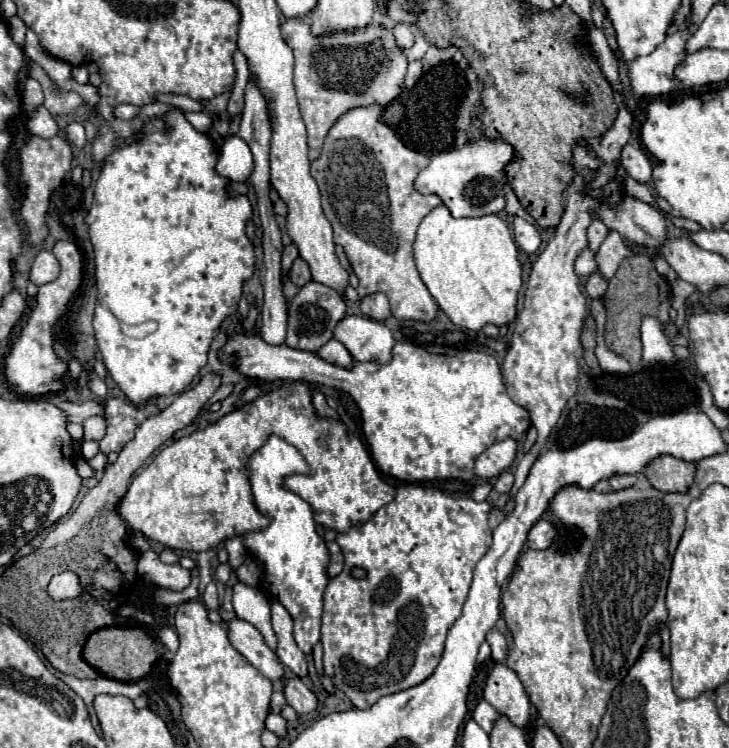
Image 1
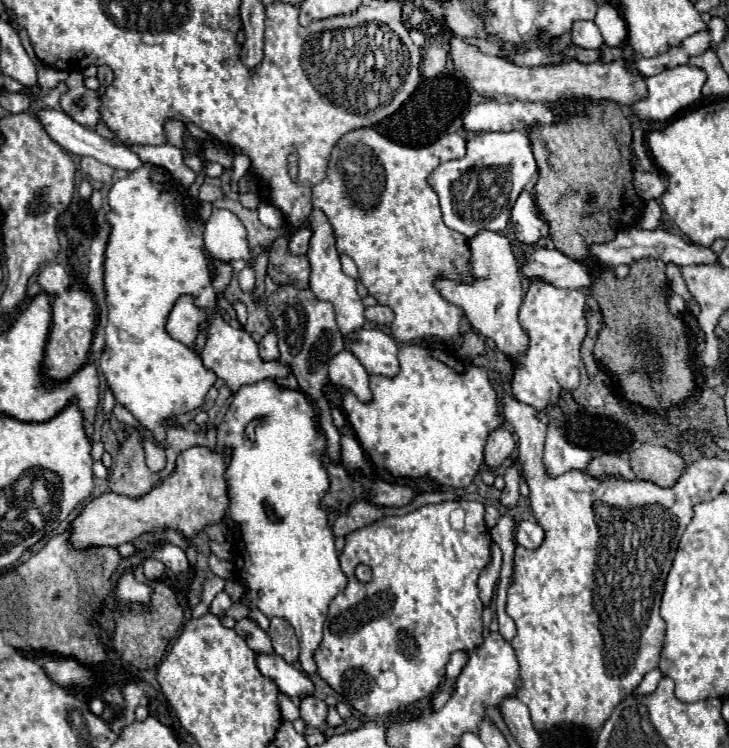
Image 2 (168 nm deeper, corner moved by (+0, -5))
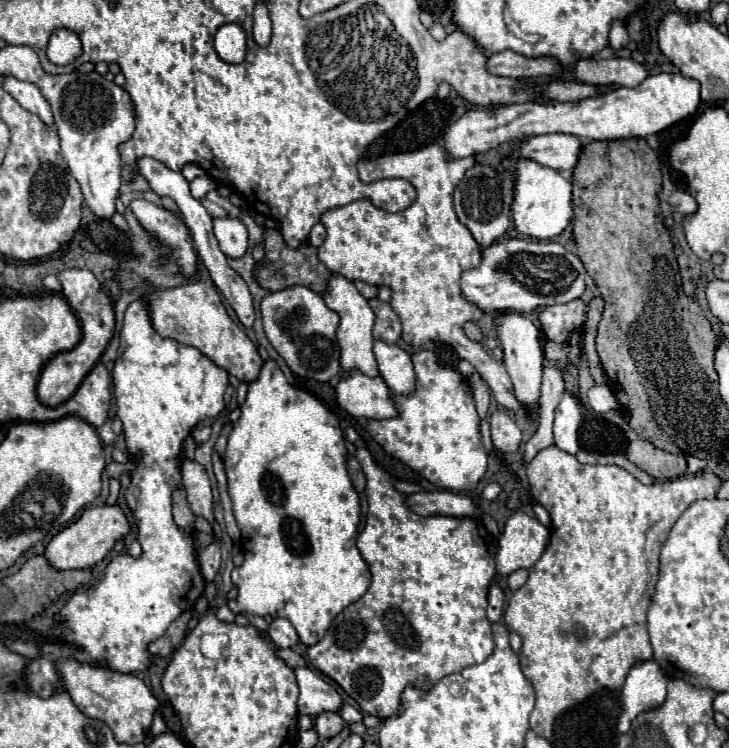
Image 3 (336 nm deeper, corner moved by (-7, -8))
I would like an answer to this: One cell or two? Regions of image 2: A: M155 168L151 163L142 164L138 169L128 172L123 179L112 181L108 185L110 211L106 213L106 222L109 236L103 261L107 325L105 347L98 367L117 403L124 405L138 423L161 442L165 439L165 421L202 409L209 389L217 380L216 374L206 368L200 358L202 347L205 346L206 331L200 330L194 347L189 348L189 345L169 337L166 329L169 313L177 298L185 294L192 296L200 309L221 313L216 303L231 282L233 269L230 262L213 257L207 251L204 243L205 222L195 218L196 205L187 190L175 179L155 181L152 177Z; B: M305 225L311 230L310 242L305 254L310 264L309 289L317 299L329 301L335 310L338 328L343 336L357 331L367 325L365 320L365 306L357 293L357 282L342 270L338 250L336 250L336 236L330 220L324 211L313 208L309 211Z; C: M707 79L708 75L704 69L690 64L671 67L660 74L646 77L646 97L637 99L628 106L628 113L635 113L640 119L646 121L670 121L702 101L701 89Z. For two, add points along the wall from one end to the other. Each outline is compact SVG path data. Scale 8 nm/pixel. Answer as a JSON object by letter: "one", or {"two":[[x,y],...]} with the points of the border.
{"A":"one","B":"one","C":"one"}

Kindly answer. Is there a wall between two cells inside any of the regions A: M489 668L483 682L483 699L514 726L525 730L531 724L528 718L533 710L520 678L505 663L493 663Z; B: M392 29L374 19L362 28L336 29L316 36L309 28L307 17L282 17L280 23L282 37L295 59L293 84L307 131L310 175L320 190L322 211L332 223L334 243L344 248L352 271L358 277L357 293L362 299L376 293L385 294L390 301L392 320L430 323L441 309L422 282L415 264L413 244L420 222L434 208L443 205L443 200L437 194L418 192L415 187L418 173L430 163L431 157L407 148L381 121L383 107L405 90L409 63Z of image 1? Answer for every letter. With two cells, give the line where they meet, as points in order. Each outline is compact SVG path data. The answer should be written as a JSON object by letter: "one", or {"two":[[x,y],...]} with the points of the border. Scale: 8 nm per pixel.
{"A":"one","B":{"two":[[382,107],[373,103],[346,111],[331,126],[318,157],[311,161]]}}

